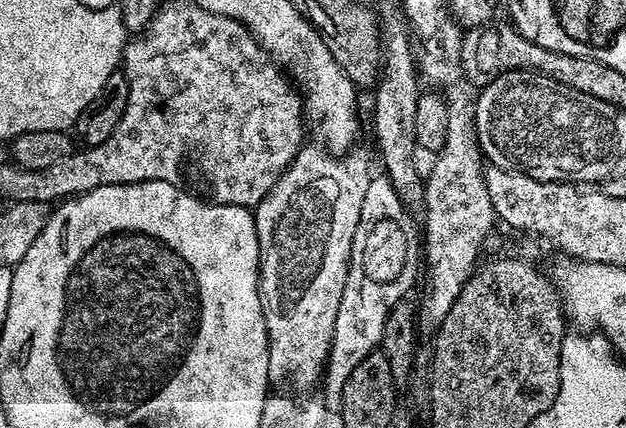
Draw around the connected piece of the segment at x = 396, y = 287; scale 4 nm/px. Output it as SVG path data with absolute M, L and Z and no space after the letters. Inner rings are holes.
M386 177L371 178L364 205L360 205L360 221L350 250L350 268L344 281L344 297L336 313L330 358L326 360L327 412L339 410L344 384L352 377L352 369L364 361L382 342L384 320L388 309L411 293L414 278L420 275L420 227L414 216L406 211Z

